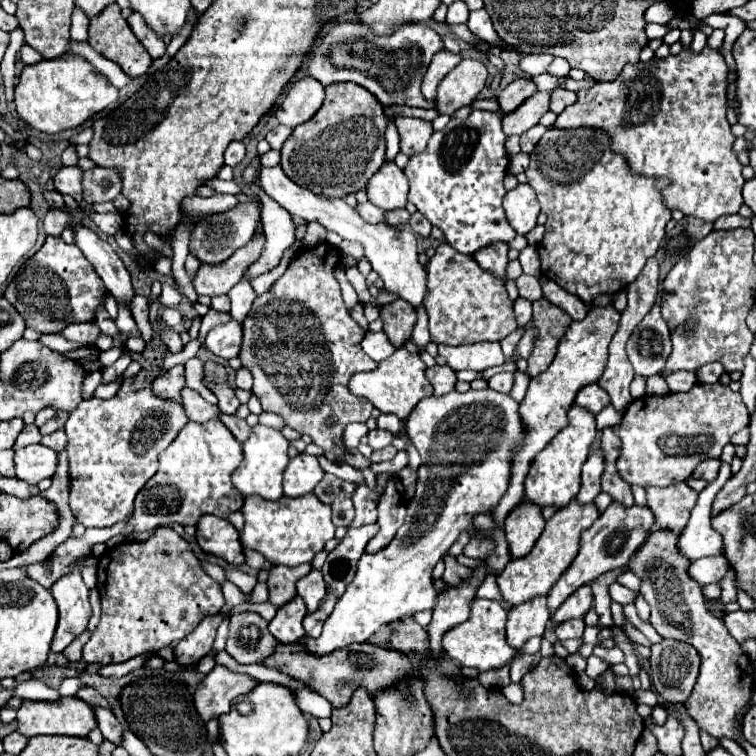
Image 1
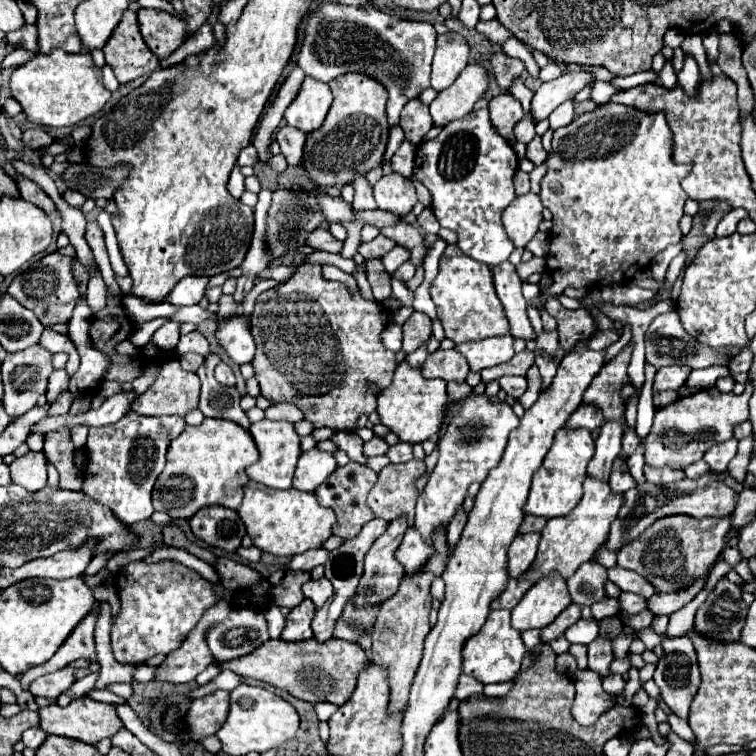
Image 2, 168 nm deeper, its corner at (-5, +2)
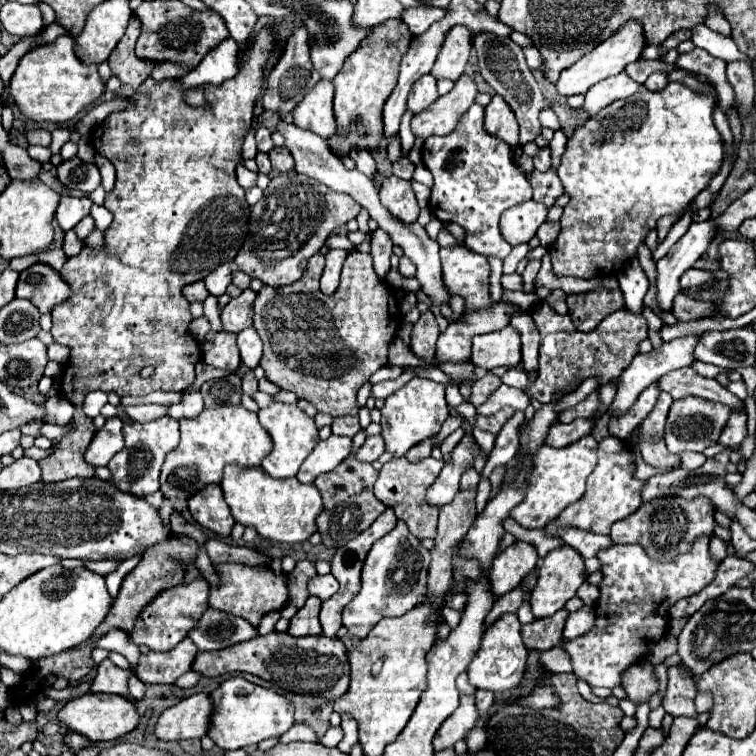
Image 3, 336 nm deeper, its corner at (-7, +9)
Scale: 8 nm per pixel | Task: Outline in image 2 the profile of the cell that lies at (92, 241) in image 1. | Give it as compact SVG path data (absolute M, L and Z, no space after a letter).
M20 176L20 178L18 178L18 188L20 188L20 196L22 196L24 200L36 204L36 206L38 206L40 210L44 210L46 214L54 214L54 210L58 210L56 204L52 202L52 198L50 198L38 184L34 184L32 180Z

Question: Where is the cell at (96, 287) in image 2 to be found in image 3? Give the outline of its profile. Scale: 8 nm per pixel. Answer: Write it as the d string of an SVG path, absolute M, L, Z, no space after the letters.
M88 215L84 217L77 225L74 227L74 232L77 237L85 244L85 239L88 235L95 229L93 218Z

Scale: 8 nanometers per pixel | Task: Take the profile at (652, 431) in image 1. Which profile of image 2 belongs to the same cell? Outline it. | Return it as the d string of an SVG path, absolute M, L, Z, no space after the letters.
M708 388L706 392L696 392L692 396L682 396L676 402L658 408L654 414L654 424L650 434L642 440L644 462L654 468L672 468L684 470L686 466L702 460L704 452L716 444L722 444L734 436L734 428L748 420L748 396L752 388L746 388L742 394L718 392Z

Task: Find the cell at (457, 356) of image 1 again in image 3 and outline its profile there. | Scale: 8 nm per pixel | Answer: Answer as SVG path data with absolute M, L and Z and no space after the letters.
M506 327L494 333L478 335L472 339L472 361L478 367L514 367L520 363L520 333L514 327Z

